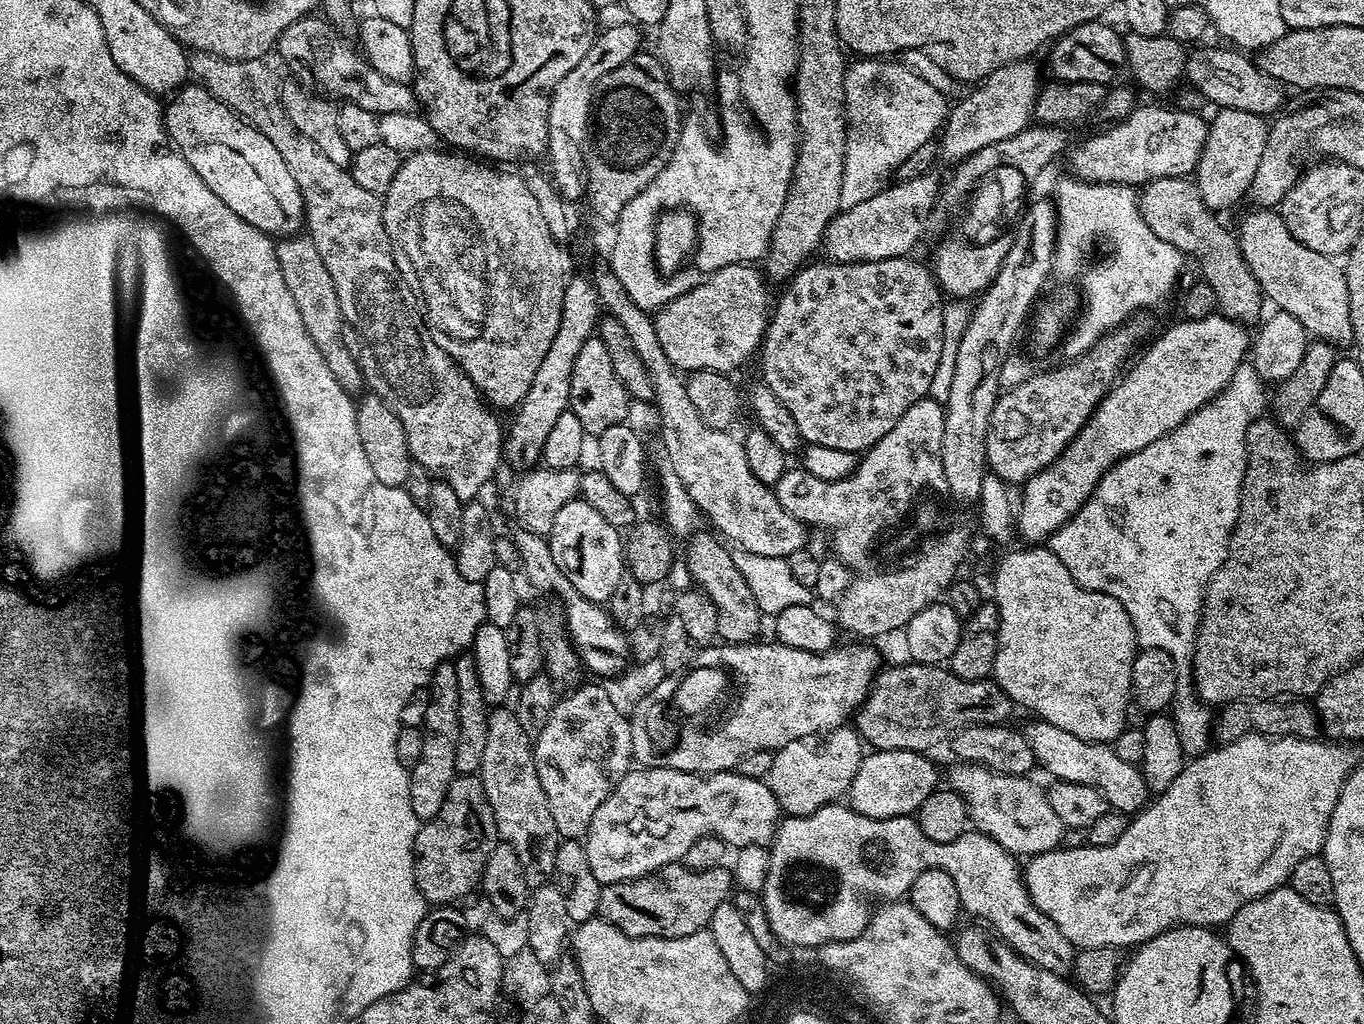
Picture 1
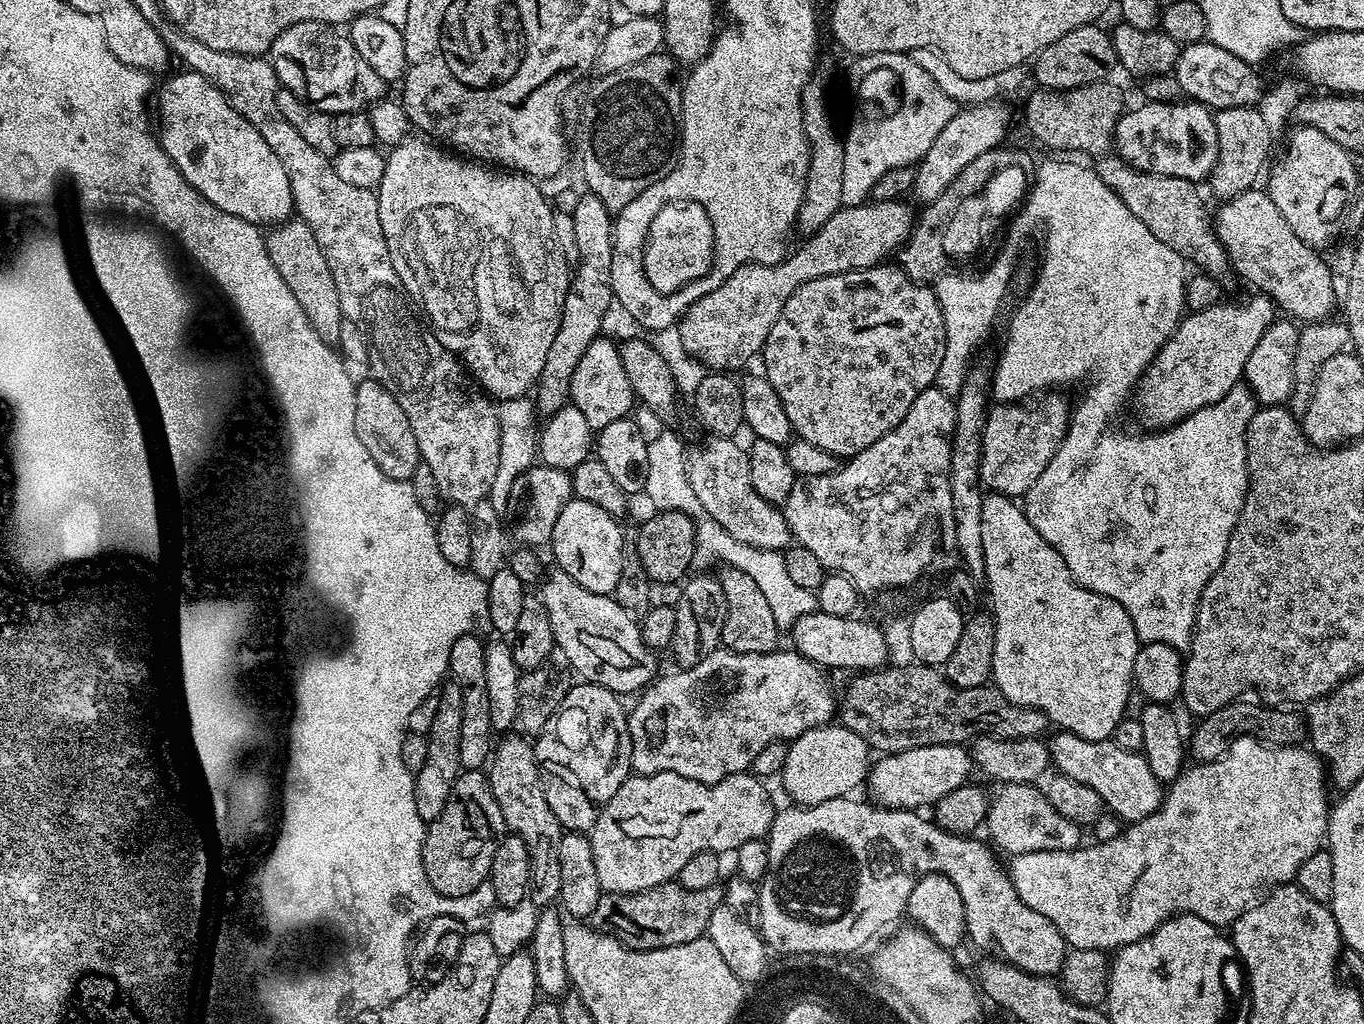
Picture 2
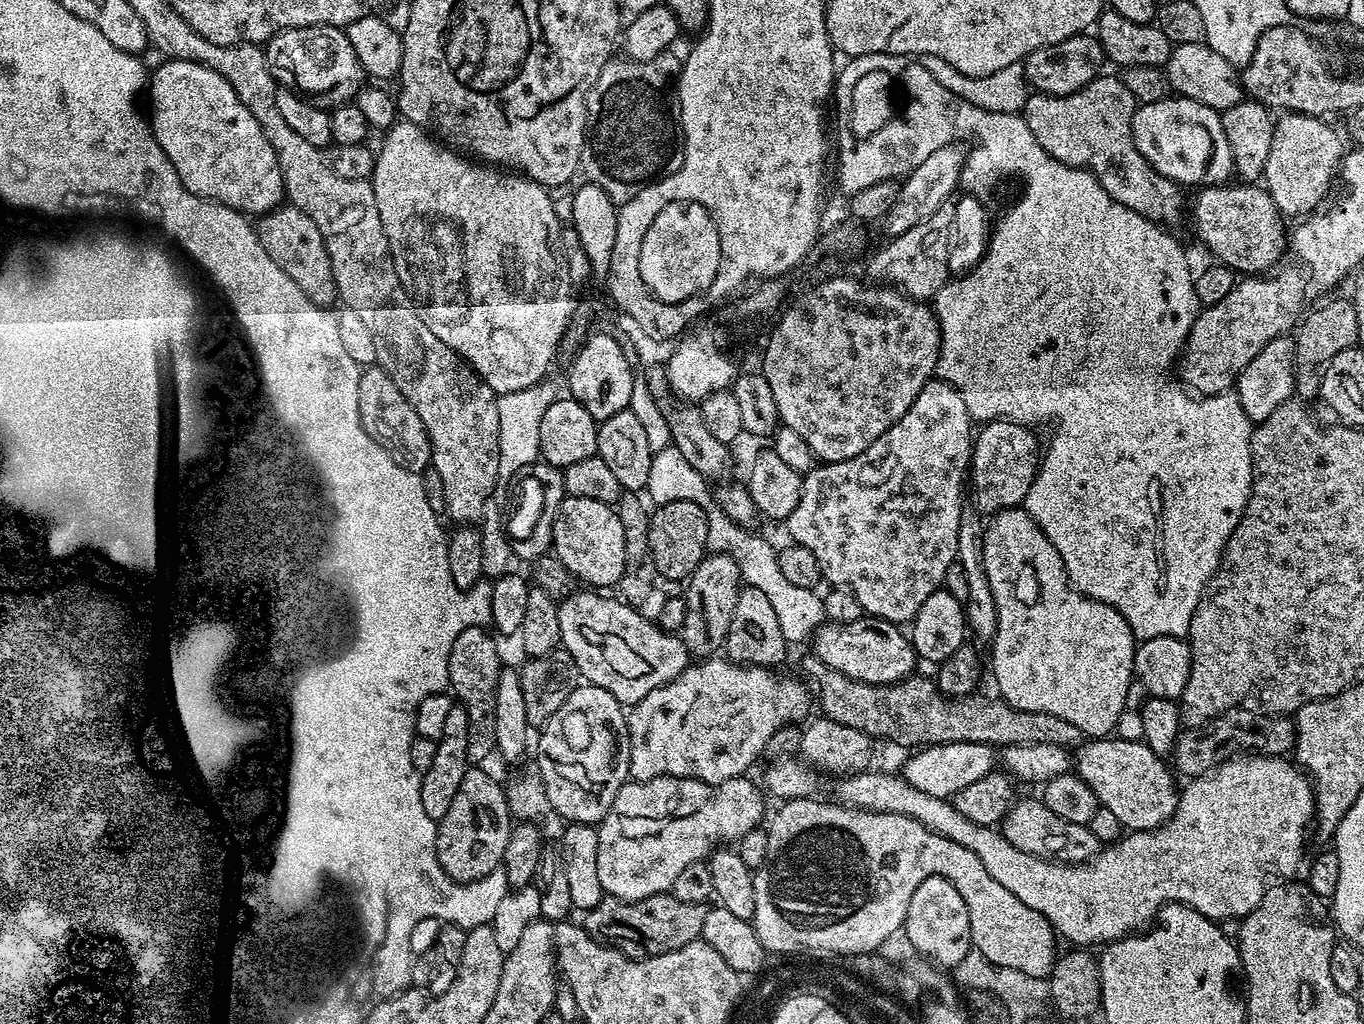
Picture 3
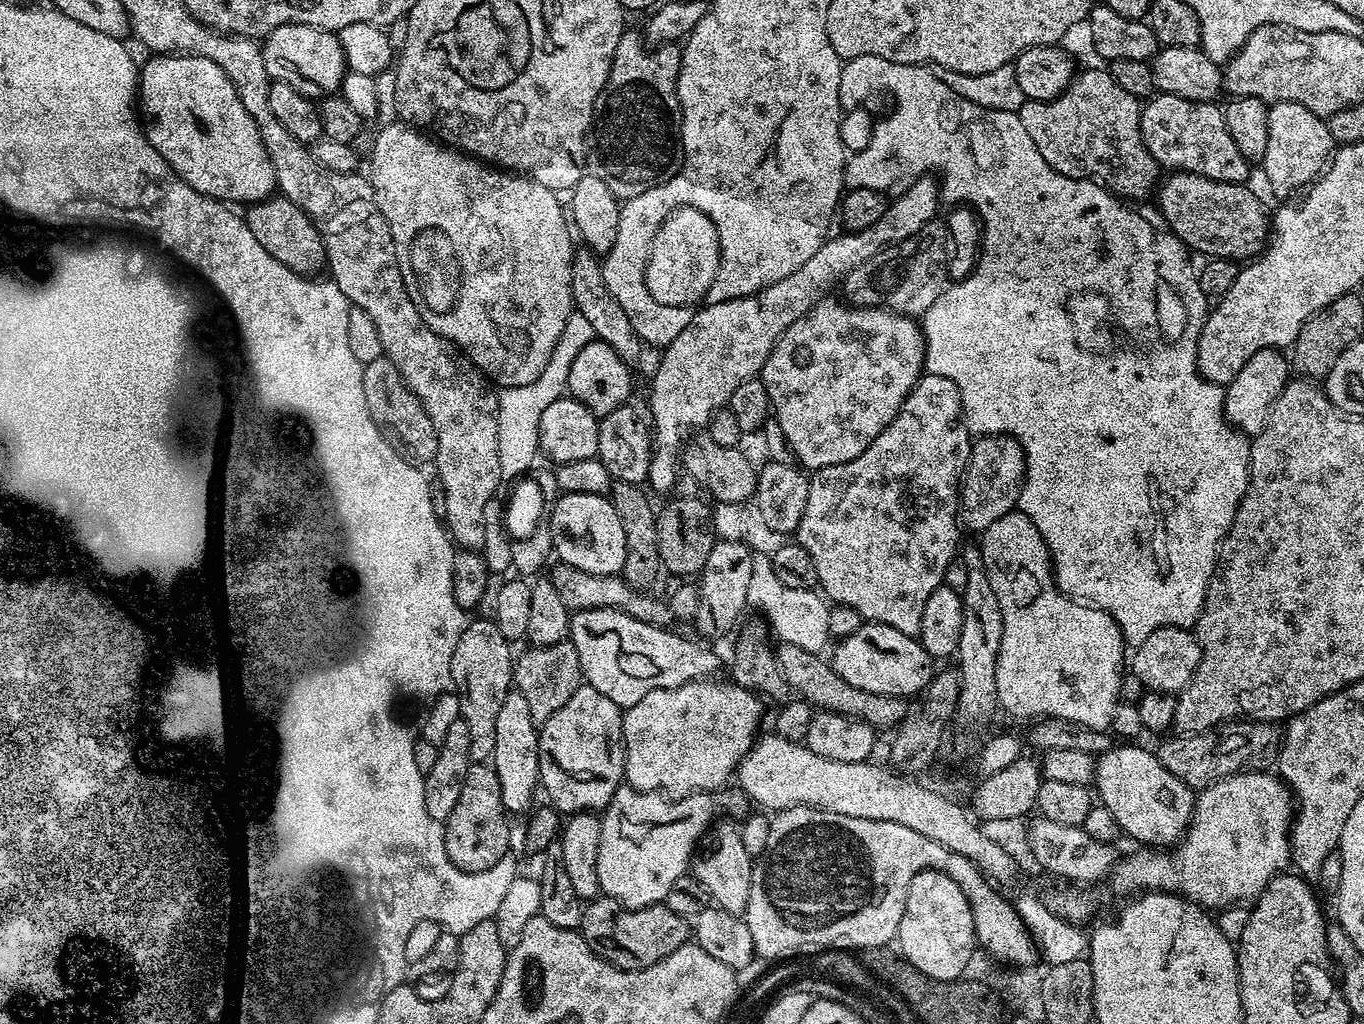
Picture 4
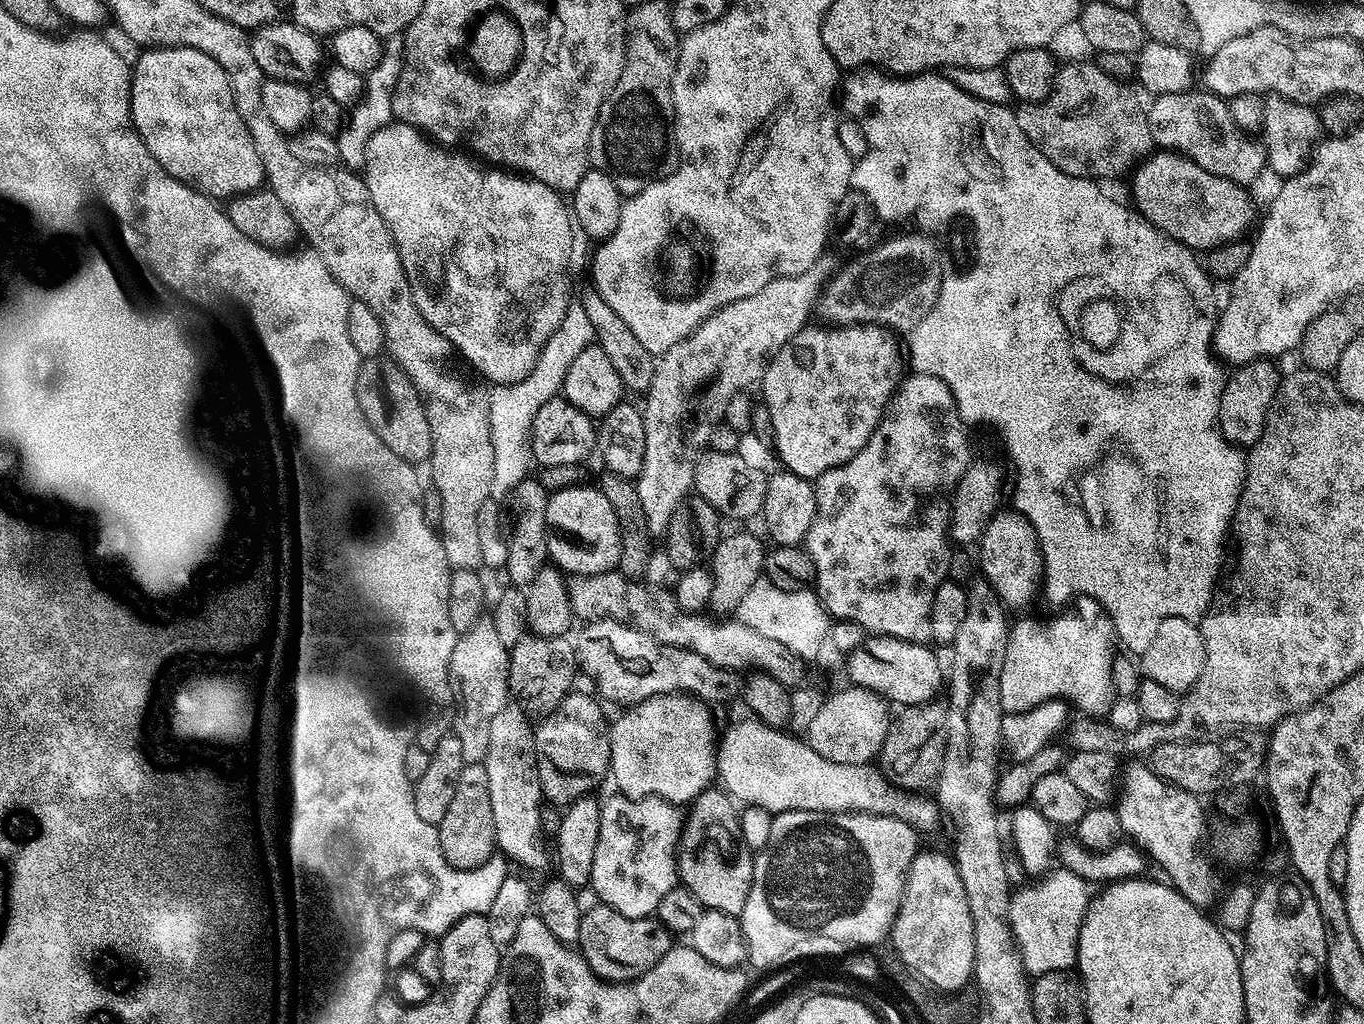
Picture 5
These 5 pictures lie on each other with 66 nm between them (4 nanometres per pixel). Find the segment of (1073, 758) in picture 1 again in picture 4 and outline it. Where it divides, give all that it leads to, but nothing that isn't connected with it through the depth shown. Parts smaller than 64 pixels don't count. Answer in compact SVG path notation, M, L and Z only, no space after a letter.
M1124 742L1095 757L1095 795L1102 807L1118 818L1121 833L1137 840L1137 845L1175 845L1192 820L1196 797L1193 789L1167 772L1155 751L1147 752L1138 745L1136 742Z

